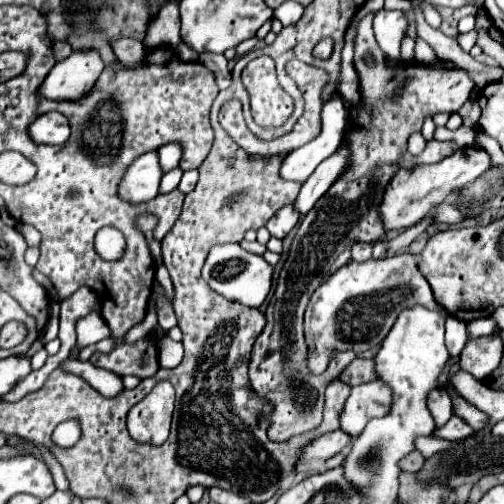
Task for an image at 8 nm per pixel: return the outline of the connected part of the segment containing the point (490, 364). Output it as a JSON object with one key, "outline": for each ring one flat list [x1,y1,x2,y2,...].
{"outline":[[479,337,467,341,459,355,459,365,467,373,471,373,477,381,485,381,501,363,503,341,501,337]]}

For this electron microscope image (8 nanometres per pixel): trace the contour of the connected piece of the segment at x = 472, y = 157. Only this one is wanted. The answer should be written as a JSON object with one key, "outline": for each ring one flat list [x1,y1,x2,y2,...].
{"outline":[[463,147,439,163,415,165,413,169,399,169,395,173,395,177,391,179,391,183,385,191,383,203,381,203,381,217,383,217,385,229,401,231,401,229,407,229,407,227,419,223,437,205,447,201,453,193,457,193,465,185,473,183,489,167,491,167,491,157,487,151,483,151,481,147]]}

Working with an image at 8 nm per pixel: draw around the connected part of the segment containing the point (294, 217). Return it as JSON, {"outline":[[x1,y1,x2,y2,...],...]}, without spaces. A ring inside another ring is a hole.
{"outline":[[287,205,287,207,279,209,279,211,269,219,269,223,267,223,265,227,267,227,267,231,269,231,273,237,283,239,283,237,297,225,297,221,299,221,299,215,293,211,293,205]]}

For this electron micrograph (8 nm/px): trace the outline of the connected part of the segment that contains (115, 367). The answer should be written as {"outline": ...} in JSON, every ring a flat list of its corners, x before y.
{"outline":[[151,337,137,341,137,345,119,345,109,355,95,353,89,359,95,367,113,371,115,375,135,375,140,379,153,377,159,371,157,359,157,341]]}

